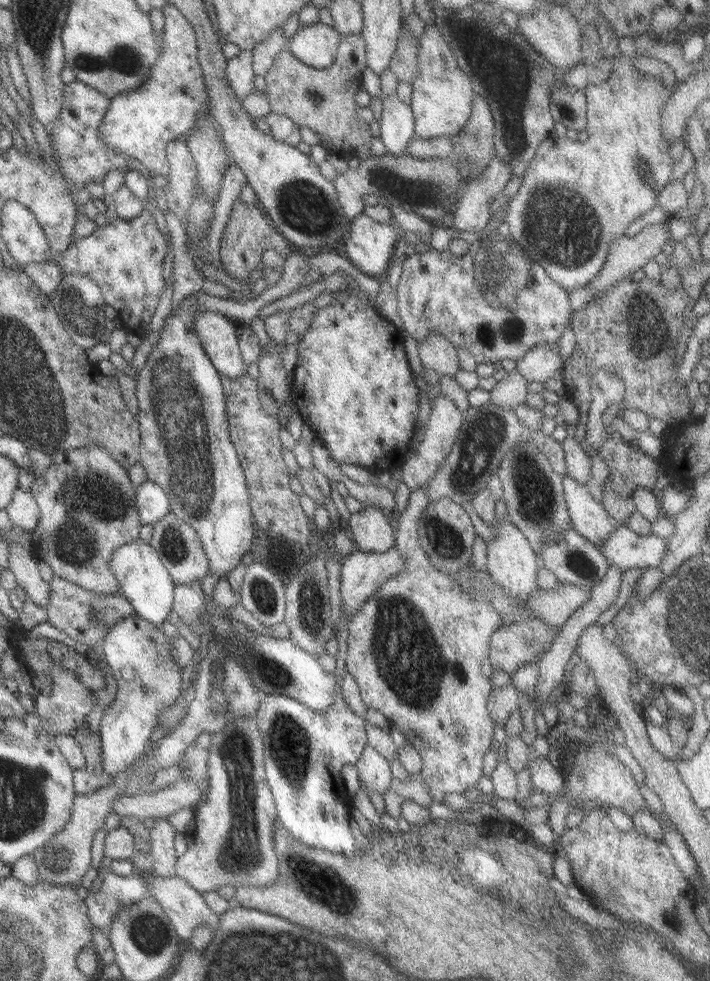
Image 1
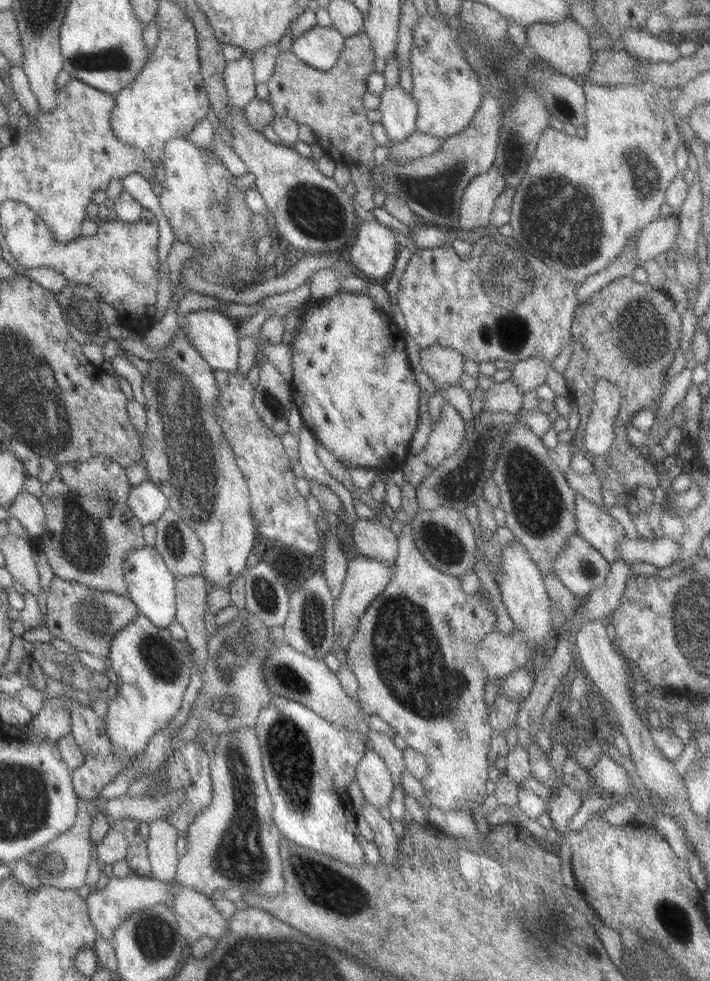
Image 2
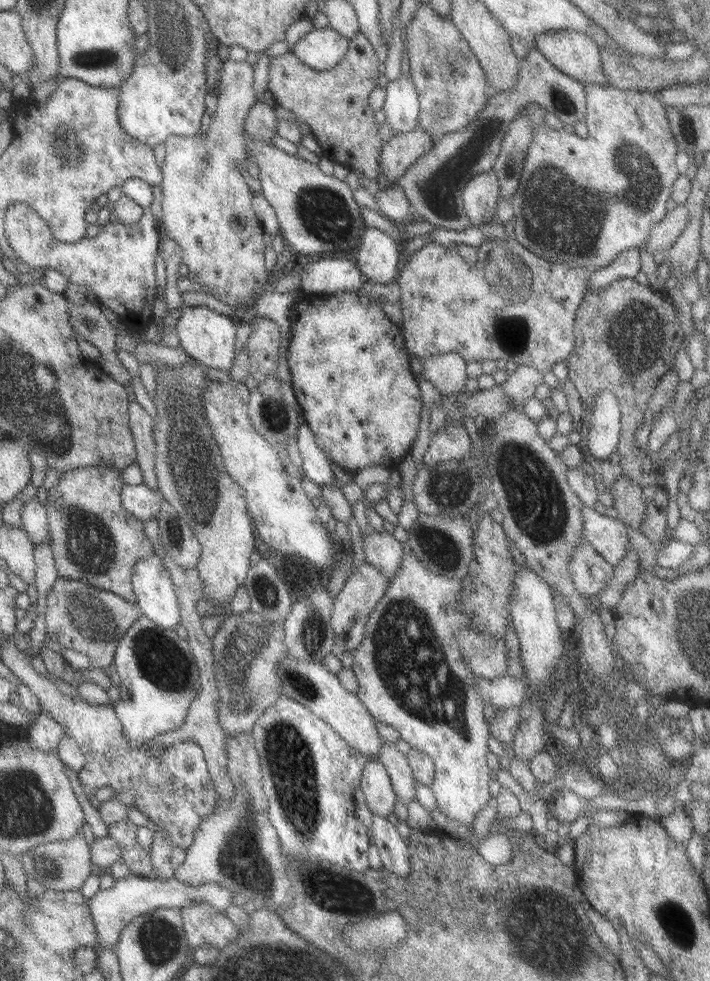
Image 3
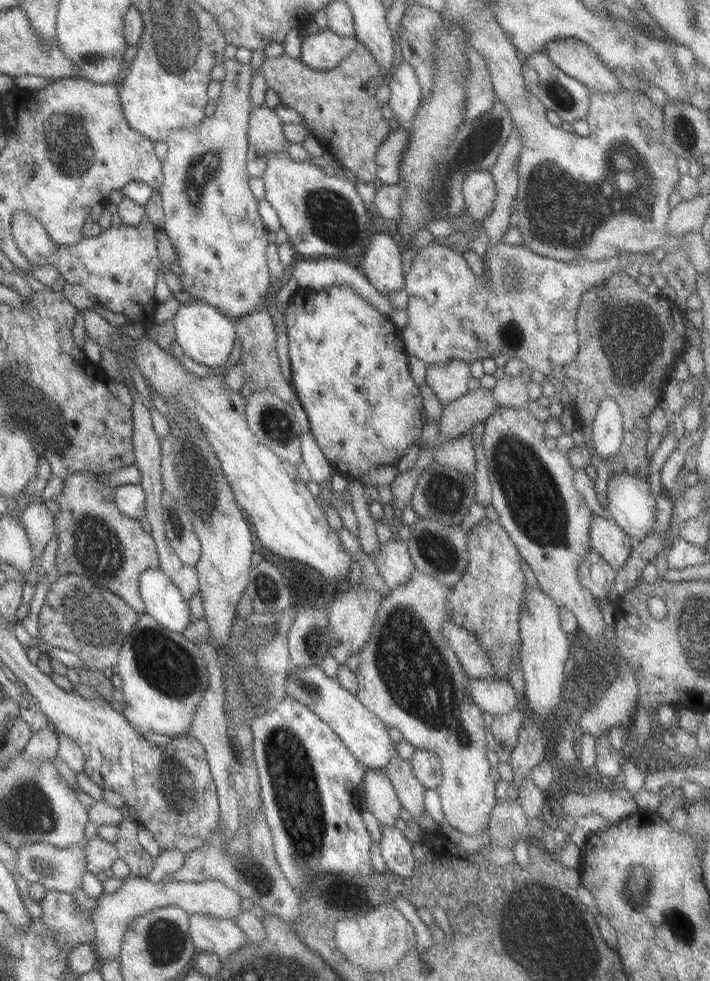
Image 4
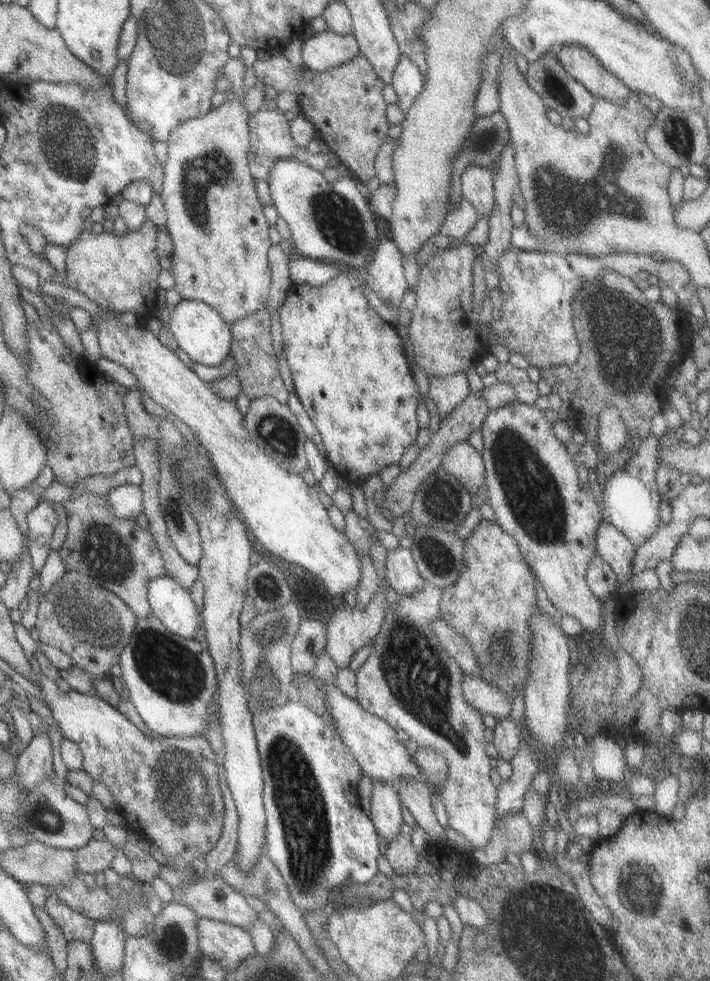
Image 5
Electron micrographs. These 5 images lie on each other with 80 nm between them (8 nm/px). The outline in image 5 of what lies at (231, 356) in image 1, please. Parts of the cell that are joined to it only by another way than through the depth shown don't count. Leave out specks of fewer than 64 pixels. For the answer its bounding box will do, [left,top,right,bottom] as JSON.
[164,300,231,366]

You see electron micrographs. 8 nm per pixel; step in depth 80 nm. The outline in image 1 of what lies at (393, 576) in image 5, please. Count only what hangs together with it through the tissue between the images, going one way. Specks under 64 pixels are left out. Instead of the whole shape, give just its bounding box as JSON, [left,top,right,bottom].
[346,505,394,554]

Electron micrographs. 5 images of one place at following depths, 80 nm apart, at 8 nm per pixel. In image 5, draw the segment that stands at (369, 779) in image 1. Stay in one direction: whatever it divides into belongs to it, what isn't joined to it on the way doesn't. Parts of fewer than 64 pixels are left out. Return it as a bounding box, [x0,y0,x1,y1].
[369,779,401,840]

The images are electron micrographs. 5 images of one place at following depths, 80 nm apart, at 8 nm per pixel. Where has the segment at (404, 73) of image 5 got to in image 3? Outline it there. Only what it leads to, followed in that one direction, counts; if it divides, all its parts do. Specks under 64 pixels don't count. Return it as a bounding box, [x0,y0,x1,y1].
[381,76,418,134]

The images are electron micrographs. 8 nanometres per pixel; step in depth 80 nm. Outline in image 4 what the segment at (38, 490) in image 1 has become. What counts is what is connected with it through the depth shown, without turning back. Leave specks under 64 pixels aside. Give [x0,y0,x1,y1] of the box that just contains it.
[53,472,158,613]

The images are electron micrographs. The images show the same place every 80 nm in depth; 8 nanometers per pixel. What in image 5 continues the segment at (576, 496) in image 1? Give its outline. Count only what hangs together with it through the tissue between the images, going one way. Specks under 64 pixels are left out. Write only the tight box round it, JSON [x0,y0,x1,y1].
[595,521,636,584]

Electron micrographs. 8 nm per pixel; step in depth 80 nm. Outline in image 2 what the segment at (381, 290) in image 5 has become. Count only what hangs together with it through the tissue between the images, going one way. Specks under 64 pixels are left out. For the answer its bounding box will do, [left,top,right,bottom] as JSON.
[349,221,398,283]

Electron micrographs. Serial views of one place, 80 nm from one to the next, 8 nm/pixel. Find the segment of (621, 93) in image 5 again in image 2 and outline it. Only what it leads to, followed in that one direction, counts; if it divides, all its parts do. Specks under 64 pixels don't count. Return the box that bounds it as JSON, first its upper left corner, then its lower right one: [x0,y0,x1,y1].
[524,18,595,81]

